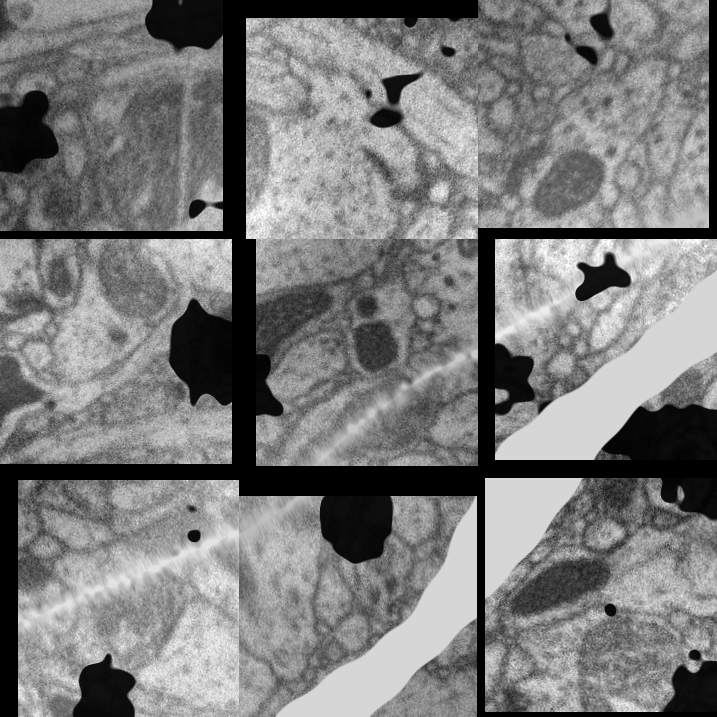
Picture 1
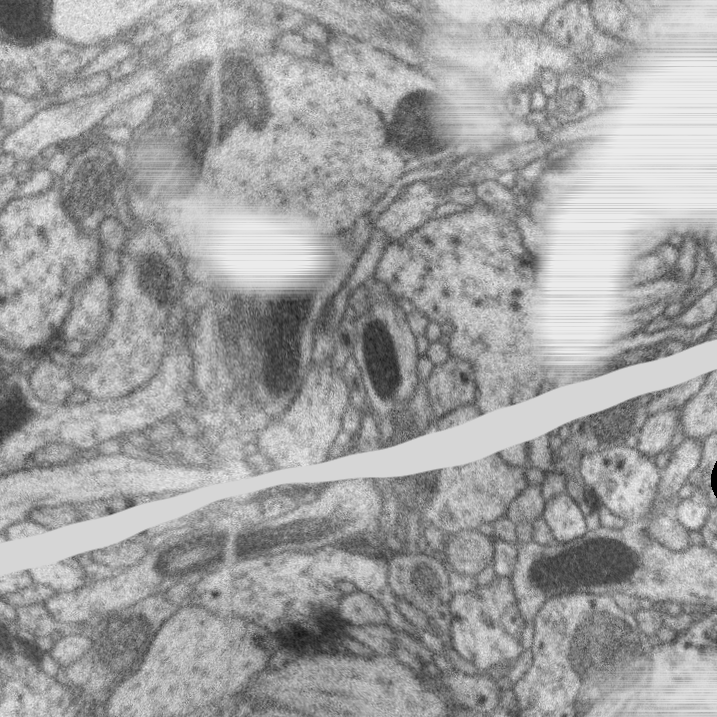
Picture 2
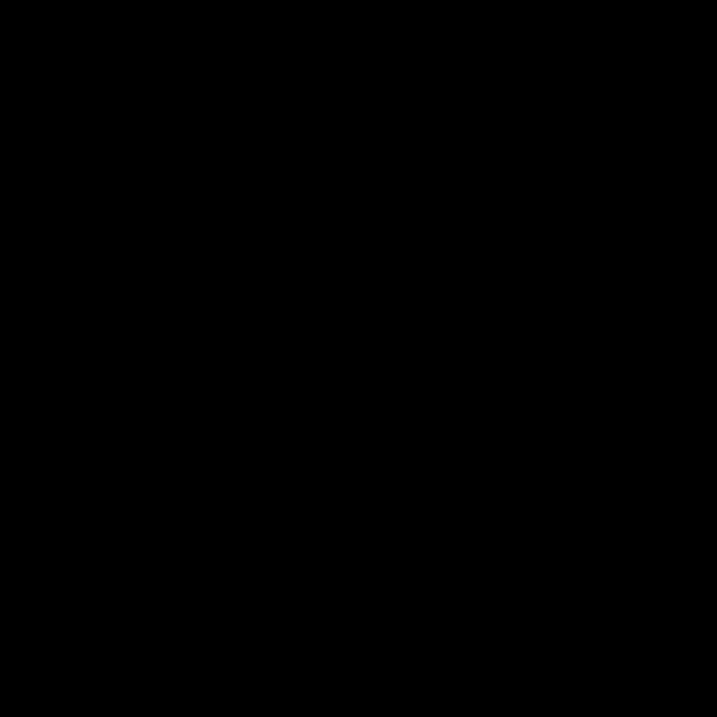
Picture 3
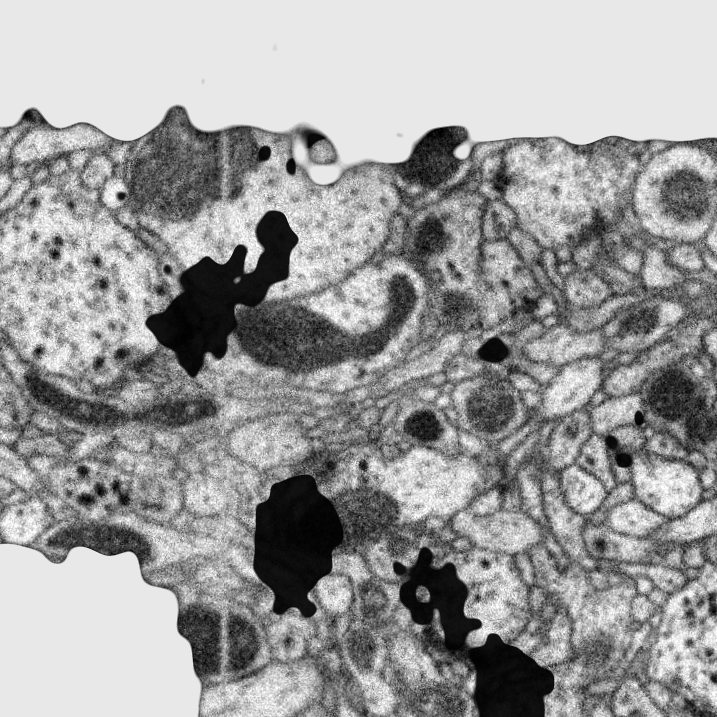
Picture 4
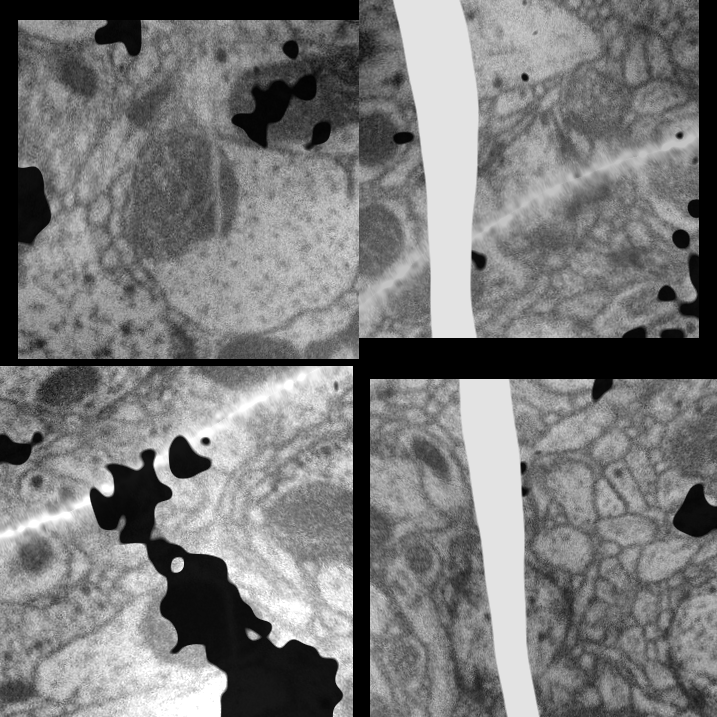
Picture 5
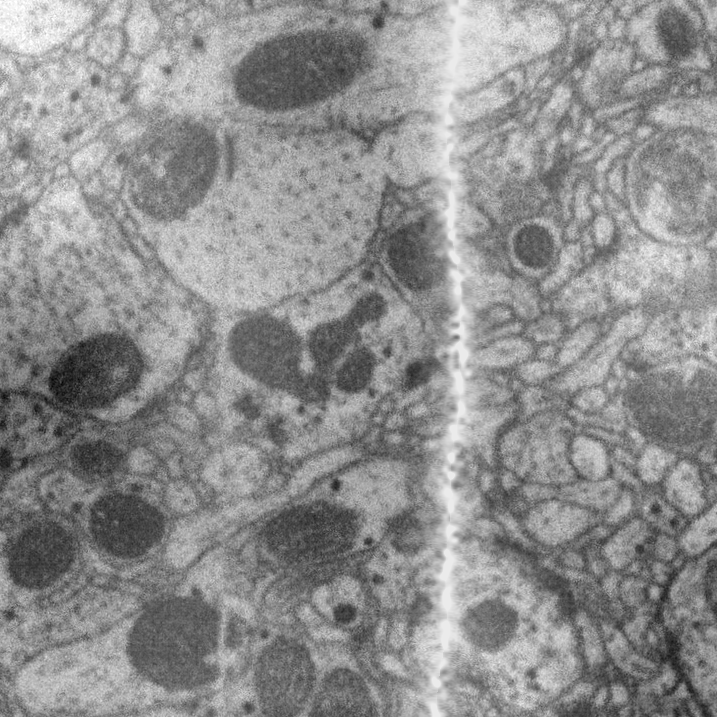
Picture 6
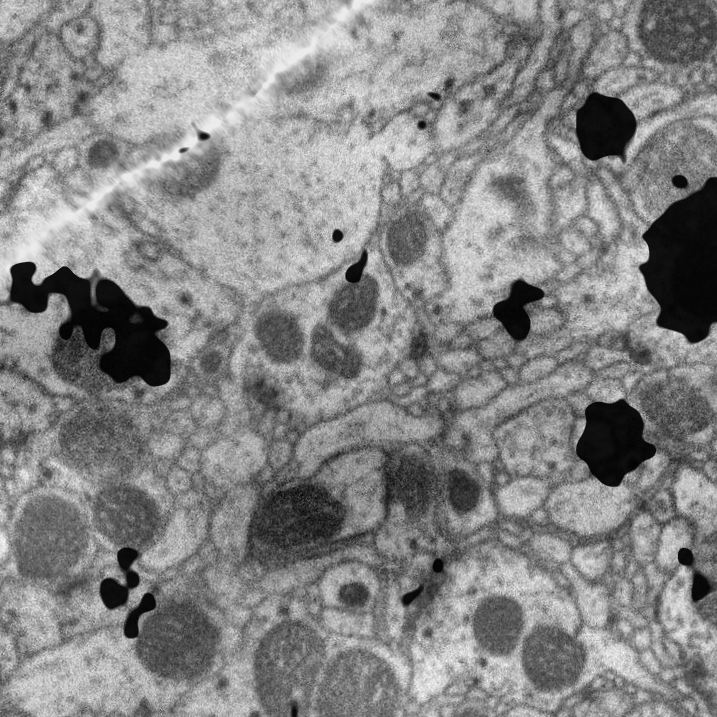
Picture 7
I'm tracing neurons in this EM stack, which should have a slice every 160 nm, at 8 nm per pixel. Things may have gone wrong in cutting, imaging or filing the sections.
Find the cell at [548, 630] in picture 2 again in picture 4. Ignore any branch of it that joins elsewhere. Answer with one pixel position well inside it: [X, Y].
[603, 627]

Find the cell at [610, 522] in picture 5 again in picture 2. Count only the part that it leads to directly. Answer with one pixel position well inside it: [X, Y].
[670, 532]

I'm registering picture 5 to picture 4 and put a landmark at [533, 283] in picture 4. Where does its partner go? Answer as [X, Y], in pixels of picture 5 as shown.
[541, 262]

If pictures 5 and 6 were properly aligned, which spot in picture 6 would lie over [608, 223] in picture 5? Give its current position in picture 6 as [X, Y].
[595, 230]

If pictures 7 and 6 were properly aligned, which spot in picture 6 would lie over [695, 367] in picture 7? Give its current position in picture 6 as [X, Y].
[687, 372]

